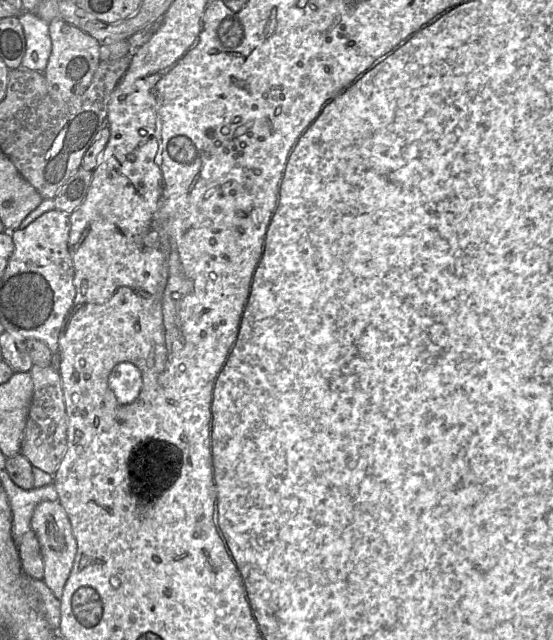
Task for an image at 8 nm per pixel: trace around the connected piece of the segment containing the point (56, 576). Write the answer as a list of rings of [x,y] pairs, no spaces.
[[[42,501],[33,511],[31,529],[38,539],[44,562],[43,581],[54,596],[60,600],[77,552],[77,544],[72,533],[71,522],[59,501]]]

